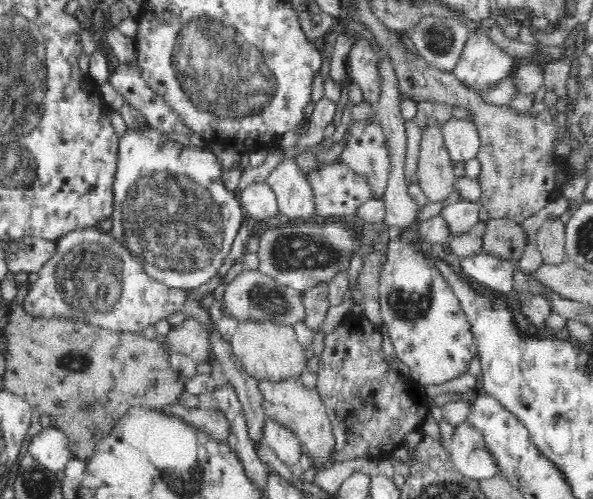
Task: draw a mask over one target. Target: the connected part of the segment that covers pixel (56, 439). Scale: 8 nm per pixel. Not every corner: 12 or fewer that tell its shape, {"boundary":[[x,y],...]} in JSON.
{"boundary":[[56,426],[41,427],[25,452],[54,473],[74,457]]}

